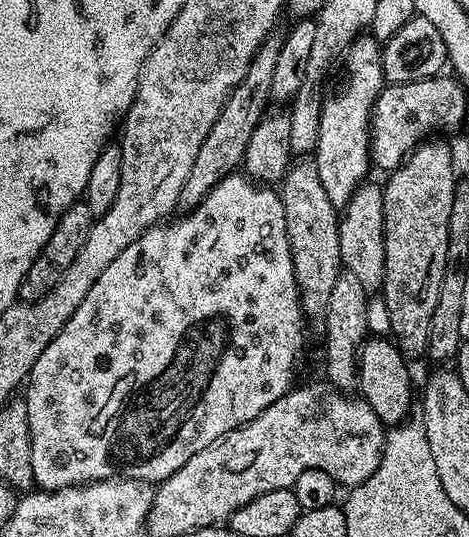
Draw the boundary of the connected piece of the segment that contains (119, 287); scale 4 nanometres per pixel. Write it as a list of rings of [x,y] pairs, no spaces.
[[[233,173],[218,181],[218,185],[206,193],[204,200],[193,211],[179,217],[181,219],[177,223],[157,223],[142,233],[134,245],[126,245],[126,249],[122,249],[122,253],[110,261],[110,266],[102,272],[102,277],[90,285],[90,293],[86,293],[82,305],[74,309],[74,317],[62,325],[58,337],[54,337],[54,341],[42,349],[42,357],[34,361],[32,374],[26,380],[26,402],[34,484],[39,490],[62,490],[117,477],[147,480],[153,485],[159,485],[178,473],[178,469],[182,469],[182,465],[186,465],[194,453],[202,453],[206,445],[214,445],[214,441],[223,435],[257,419],[293,386],[292,370],[296,367],[296,354],[304,347],[306,316],[300,308],[300,290],[294,277],[294,261],[286,233],[286,213],[279,190],[261,185],[243,173]]]

